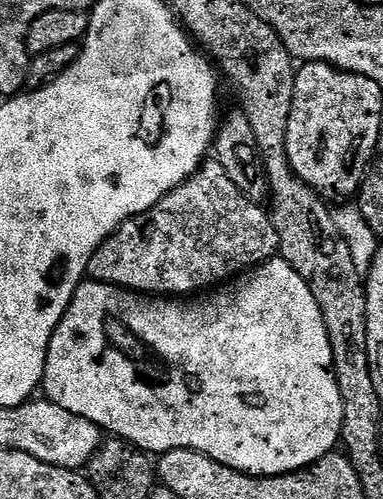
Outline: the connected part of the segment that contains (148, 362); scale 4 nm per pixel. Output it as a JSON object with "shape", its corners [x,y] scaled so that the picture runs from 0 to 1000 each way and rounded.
{"shape":[[[736,515],[700,519],[621,555],[585,565],[569,579],[527,595],[480,603],[467,595],[407,595],[381,587],[345,587],[319,575],[287,575],[279,567],[219,563],[206,569],[175,625],[159,635],[123,701],[123,729],[112,749],[117,784],[131,806],[214,828],[272,866],[329,882],[381,908],[423,908],[452,900],[522,904],[590,936],[634,944],[645,952],[695,956],[781,948],[809,938],[838,916],[867,910],[888,894],[896,870],[896,806],[890,780],[869,741],[869,699],[859,691],[859,667],[849,643],[807,571]]]}

